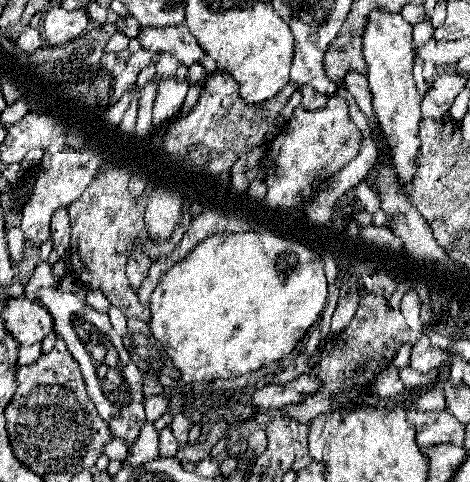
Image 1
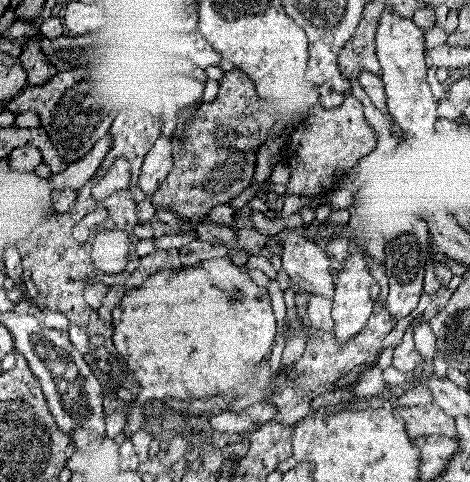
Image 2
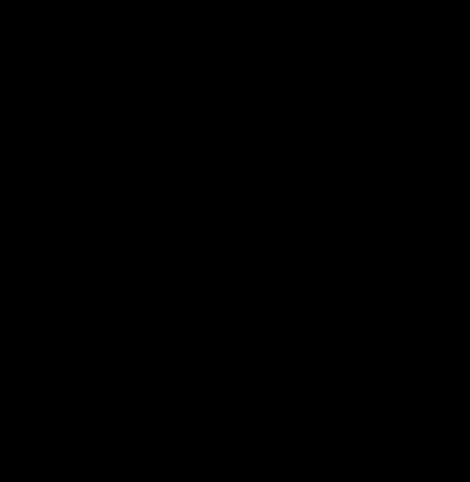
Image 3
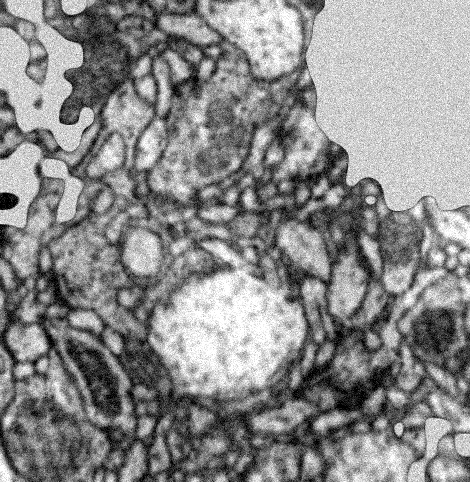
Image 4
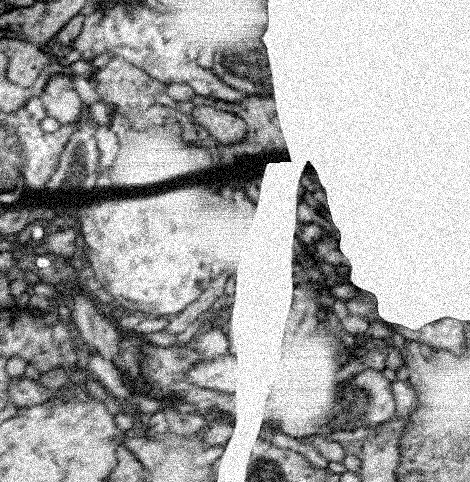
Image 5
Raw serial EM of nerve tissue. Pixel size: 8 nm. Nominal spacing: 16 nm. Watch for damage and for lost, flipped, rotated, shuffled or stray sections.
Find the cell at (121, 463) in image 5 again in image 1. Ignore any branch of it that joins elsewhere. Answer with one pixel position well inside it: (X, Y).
(432, 429)

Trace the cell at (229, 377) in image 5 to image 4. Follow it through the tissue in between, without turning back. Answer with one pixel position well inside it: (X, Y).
(348, 287)

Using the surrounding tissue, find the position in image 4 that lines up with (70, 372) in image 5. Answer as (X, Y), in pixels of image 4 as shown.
(312, 452)

